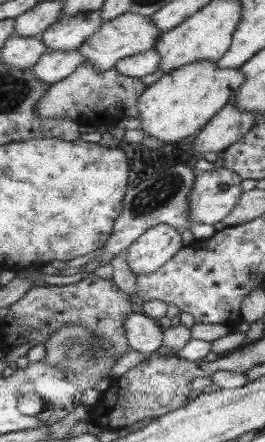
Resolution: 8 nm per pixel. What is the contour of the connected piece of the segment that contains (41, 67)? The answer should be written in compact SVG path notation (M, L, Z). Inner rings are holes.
M78 50L73 51L47 51L32 67L33 75L41 83L54 83L68 78L82 63L85 57Z

